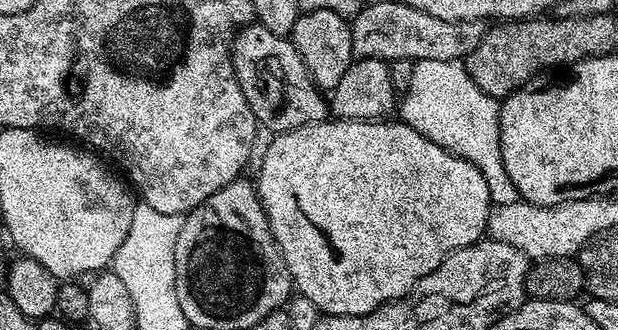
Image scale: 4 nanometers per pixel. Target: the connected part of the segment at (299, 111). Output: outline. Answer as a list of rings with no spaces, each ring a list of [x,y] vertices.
[[[256,24],[241,27],[233,36],[231,47],[233,67],[247,96],[251,112],[255,112],[258,123],[274,135],[298,130],[316,122],[326,121],[327,98],[311,80],[299,52],[288,37],[280,38],[275,32]]]

